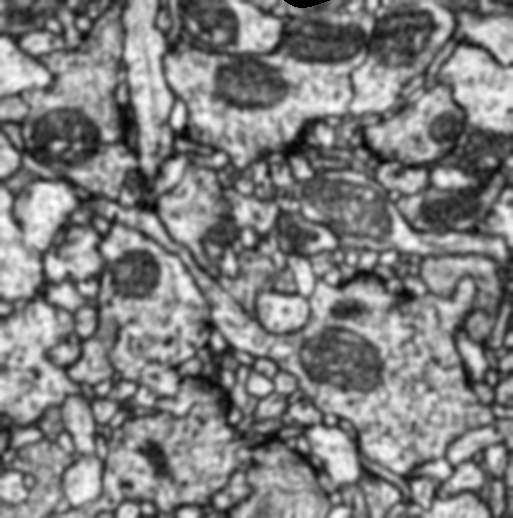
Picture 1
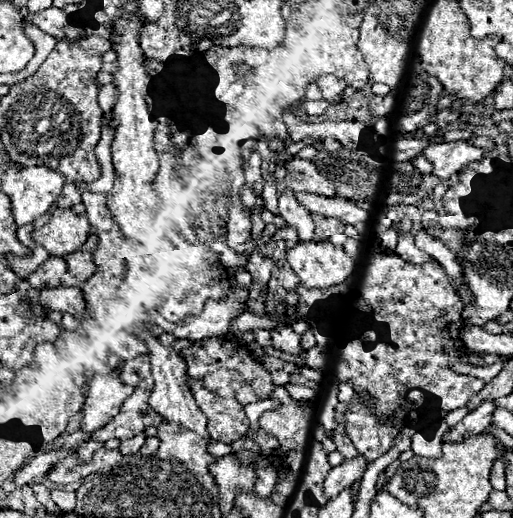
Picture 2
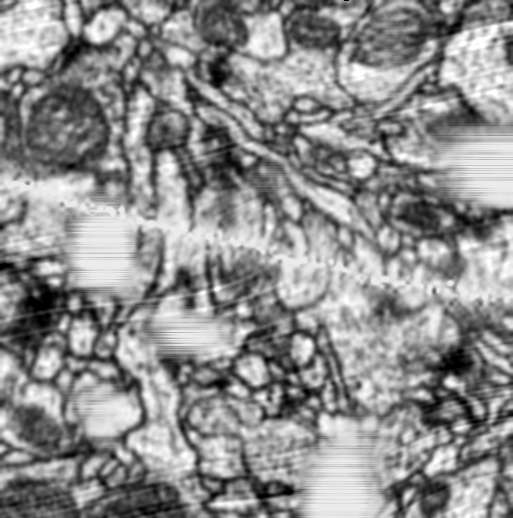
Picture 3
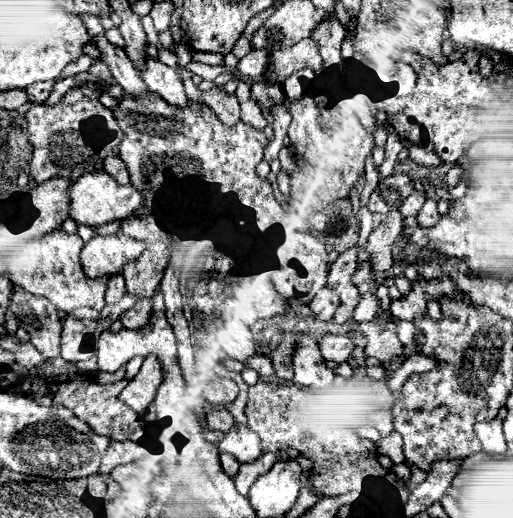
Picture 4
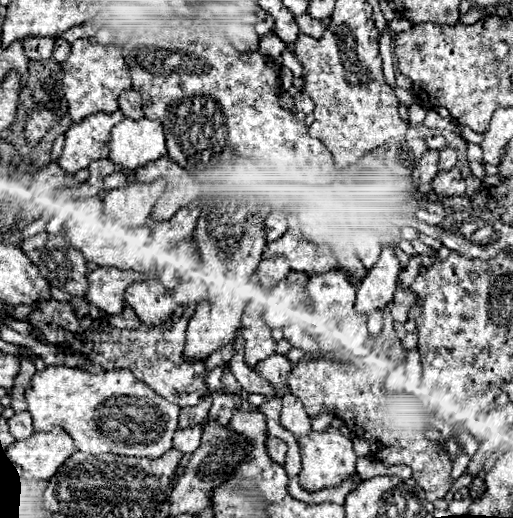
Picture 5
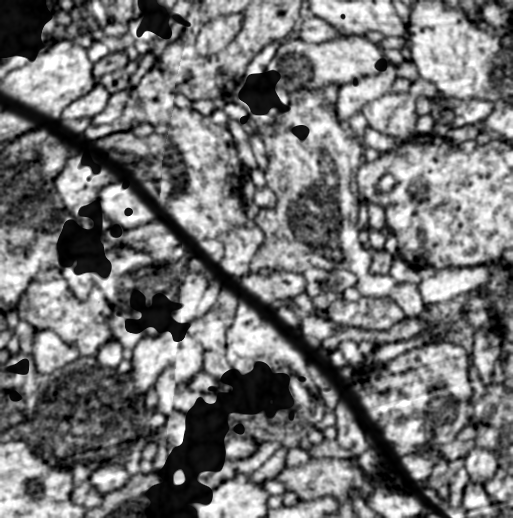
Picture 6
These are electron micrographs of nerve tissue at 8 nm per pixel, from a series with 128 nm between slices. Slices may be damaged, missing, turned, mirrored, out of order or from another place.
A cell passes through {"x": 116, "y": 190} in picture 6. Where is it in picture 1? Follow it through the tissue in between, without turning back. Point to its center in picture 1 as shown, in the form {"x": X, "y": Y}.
{"x": 43, "y": 207}

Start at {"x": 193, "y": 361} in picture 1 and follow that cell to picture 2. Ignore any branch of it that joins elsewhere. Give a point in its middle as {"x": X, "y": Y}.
{"x": 247, "y": 322}

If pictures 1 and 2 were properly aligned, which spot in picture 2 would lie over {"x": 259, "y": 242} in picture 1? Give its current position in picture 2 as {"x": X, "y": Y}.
{"x": 258, "y": 206}

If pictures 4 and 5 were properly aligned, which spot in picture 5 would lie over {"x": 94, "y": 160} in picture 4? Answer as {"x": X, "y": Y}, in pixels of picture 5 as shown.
{"x": 118, "y": 112}

